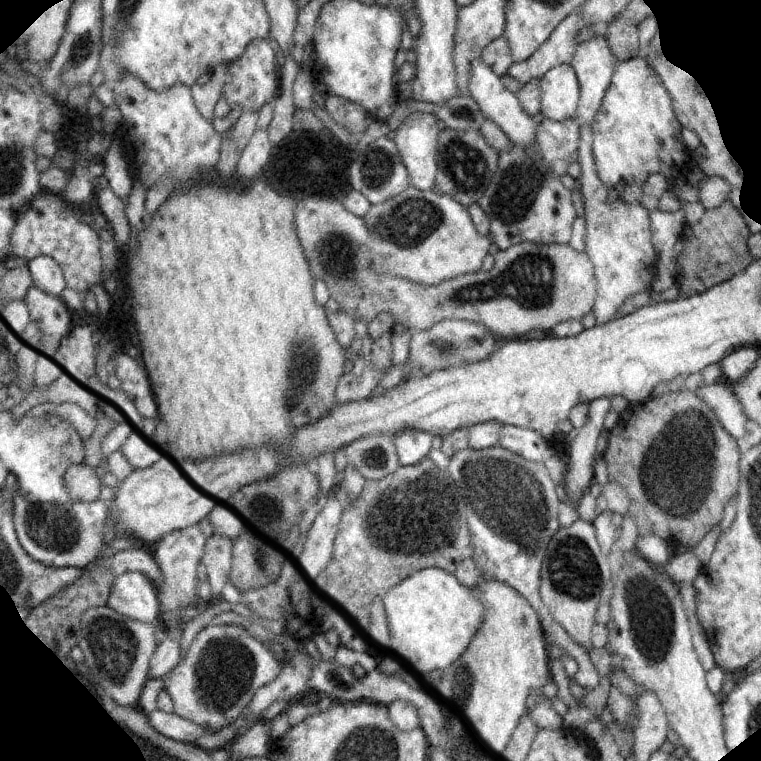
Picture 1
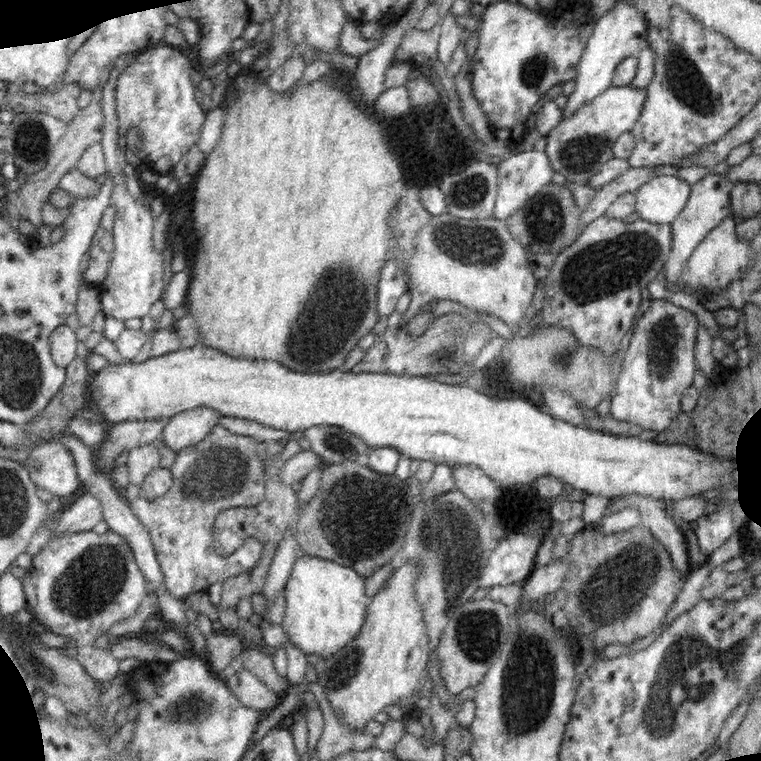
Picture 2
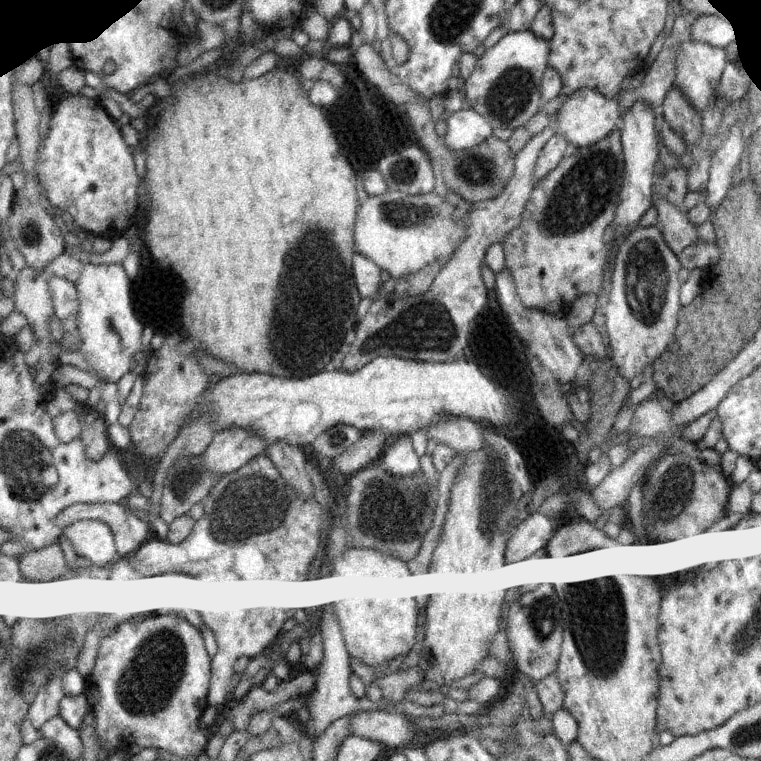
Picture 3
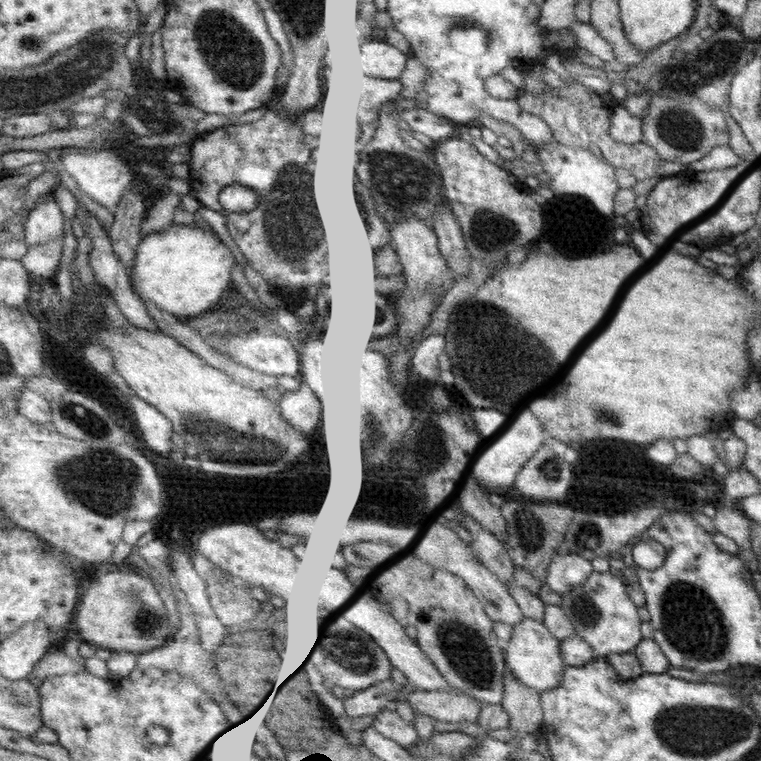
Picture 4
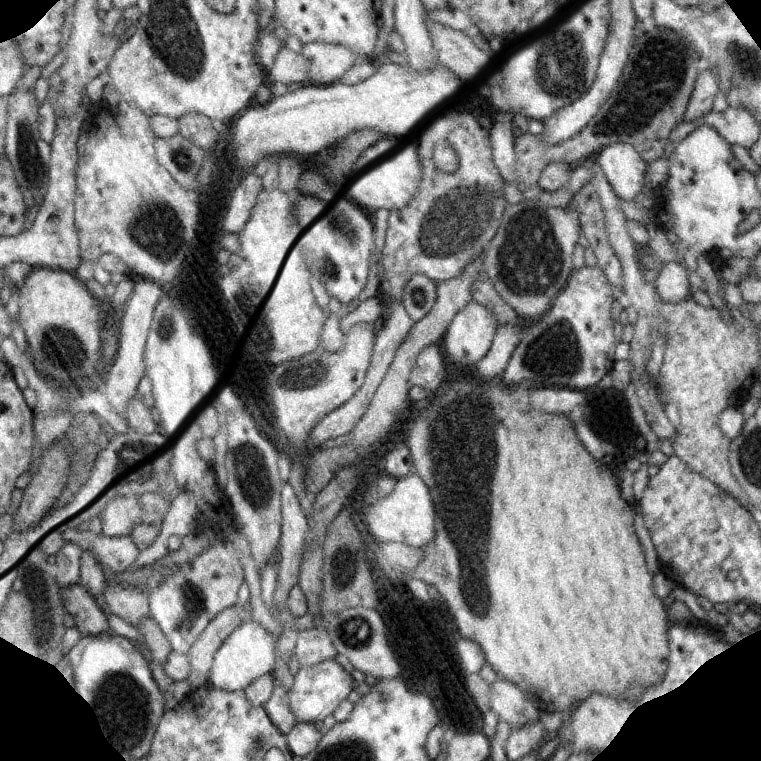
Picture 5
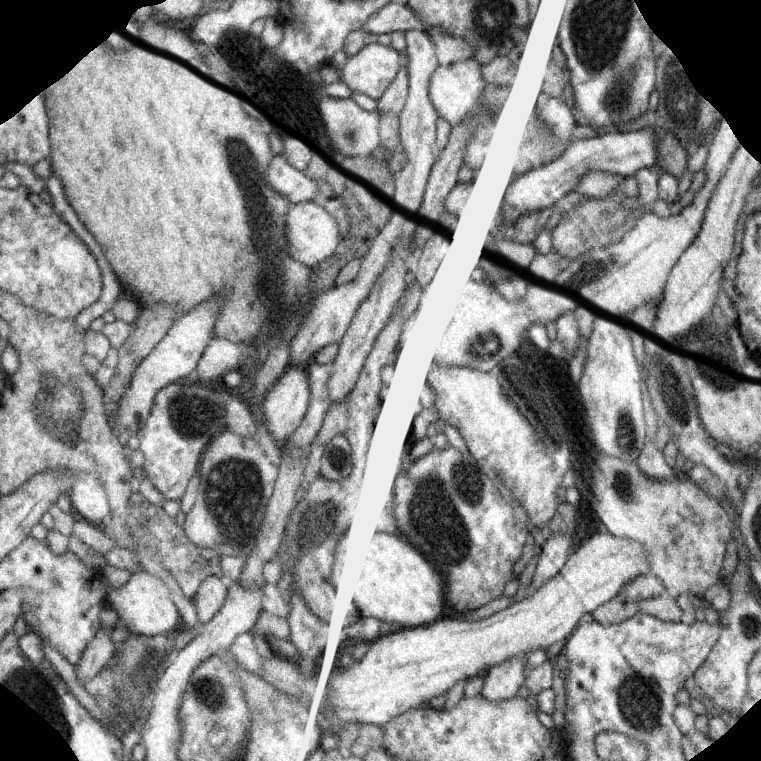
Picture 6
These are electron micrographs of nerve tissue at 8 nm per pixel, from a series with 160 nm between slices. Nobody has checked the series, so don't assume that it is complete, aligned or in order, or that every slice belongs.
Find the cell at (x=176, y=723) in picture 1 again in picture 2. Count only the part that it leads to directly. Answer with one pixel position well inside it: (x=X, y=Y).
(x=9, y=594)

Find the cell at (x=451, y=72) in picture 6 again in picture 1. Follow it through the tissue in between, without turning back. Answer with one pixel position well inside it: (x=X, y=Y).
(x=560, y=93)

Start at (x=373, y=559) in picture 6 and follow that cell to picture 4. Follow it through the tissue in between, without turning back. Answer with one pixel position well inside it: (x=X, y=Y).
(x=185, y=270)

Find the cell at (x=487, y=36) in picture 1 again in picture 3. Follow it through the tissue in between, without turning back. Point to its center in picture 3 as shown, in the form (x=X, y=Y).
(x=504, y=86)

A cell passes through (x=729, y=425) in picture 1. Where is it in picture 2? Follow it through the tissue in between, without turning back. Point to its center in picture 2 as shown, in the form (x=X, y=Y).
(x=672, y=537)

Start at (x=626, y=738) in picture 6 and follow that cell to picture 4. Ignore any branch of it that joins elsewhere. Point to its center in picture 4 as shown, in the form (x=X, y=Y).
(x=6, y=281)

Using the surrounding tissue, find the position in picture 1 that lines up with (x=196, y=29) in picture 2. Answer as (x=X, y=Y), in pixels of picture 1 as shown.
(x=52, y=157)

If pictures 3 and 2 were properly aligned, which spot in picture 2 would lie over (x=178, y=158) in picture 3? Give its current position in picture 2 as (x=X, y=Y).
(x=243, y=123)

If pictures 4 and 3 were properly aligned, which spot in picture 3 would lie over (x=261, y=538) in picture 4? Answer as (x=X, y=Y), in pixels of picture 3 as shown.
(x=566, y=411)

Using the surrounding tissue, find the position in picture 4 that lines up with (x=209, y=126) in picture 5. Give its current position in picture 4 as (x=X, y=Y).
(x=58, y=379)

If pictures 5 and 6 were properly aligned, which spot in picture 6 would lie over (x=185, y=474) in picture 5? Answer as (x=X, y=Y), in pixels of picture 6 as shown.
(x=553, y=273)

